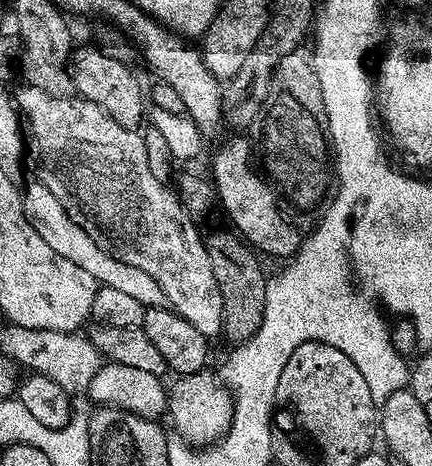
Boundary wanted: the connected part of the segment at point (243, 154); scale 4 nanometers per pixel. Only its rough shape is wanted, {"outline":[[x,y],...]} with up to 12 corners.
{"outline":[[250,142],[214,154],[212,185],[229,225],[255,251],[289,260],[303,235]]}

